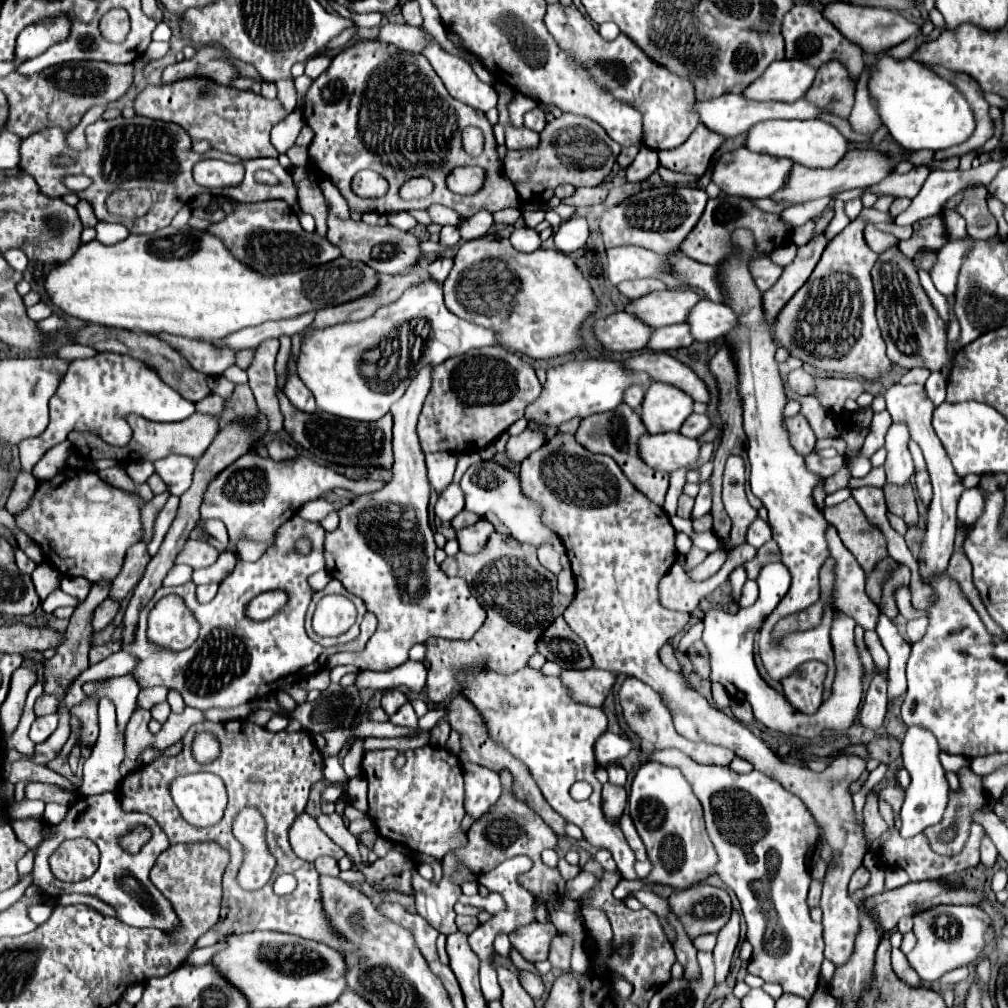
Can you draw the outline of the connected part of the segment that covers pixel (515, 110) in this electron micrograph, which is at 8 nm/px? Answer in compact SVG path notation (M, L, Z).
M516 95L514 99L512 99L512 103L508 105L508 111L510 111L510 125L512 127L524 127L524 115L530 111L530 109L534 109L538 103L536 101L532 101L530 97L524 97L524 95Z

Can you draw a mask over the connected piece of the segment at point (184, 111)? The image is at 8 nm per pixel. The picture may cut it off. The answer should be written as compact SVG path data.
M188 77L172 85L148 85L134 99L134 111L150 119L178 123L192 139L208 139L214 149L234 153L242 159L278 157L278 151L270 143L270 129L288 115L278 99L270 101L251 90L216 85L208 77Z

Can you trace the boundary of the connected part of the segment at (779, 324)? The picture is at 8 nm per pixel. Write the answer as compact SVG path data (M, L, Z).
M863 208L856 221L850 221L850 225L826 245L812 277L800 287L800 293L788 301L776 319L776 337L790 349L792 357L824 371L860 375L866 379L890 371L892 361L886 357L886 345L874 315L876 297L870 271L878 253L866 245L862 235L869 223L890 222L889 211Z

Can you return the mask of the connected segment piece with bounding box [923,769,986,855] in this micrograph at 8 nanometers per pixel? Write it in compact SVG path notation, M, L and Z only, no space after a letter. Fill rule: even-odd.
M962 769L958 773L960 777L960 793L950 793L950 803L946 807L940 823L926 828L923 832L928 837L929 845L936 849L940 855L954 855L958 853L966 839L968 839L968 829L970 829L970 815L978 811L986 799L984 789L982 789L982 777L974 775L970 769ZM956 825L956 836L950 843L940 841L939 835L946 829Z

